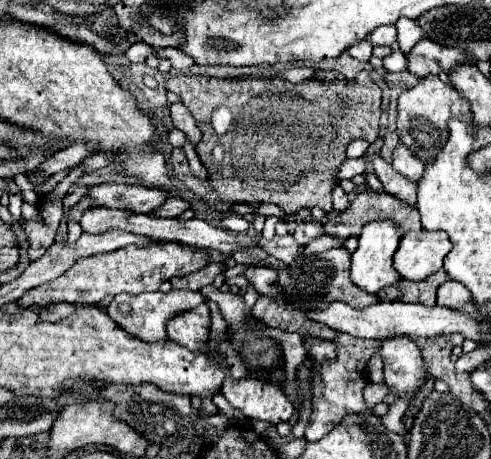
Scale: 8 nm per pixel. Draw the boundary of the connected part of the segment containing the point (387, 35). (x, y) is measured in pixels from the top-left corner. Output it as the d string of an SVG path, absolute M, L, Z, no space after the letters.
M386 24L386 26L382 26L382 28L376 28L376 30L368 36L368 40L370 40L372 44L390 46L390 44L396 40L396 26L394 26L394 24Z

